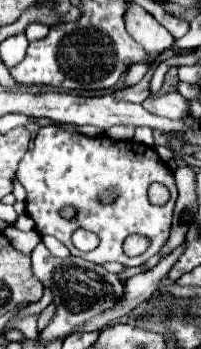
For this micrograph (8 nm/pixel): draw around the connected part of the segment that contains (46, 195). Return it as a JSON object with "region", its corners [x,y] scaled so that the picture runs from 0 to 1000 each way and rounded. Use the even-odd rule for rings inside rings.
{"region":[[[229,361],[189,372],[159,424],[129,436],[90,476],[90,521],[129,539],[129,607],[179,636],[199,676],[269,676],[299,688],[368,734],[428,739],[468,756],[597,751],[607,762],[697,762],[746,734],[786,728],[806,699],[836,688],[856,602],[886,562],[866,504],[846,481],[796,458],[766,424],[687,413],[667,401],[567,401],[537,390],[428,395],[368,372],[299,372],[279,361]],[[796,521],[846,544],[846,573],[806,590],[766,590],[736,573],[746,527]],[[527,544],[597,550],[567,585],[498,585],[488,562]],[[308,590],[378,590],[388,613],[368,630],[318,630],[299,619]],[[418,653],[498,676],[498,705],[458,722],[398,722],[358,699],[358,665]],[[647,670],[706,670],[746,682],[746,711],[667,739],[637,739],[607,716],[617,682]]]}

